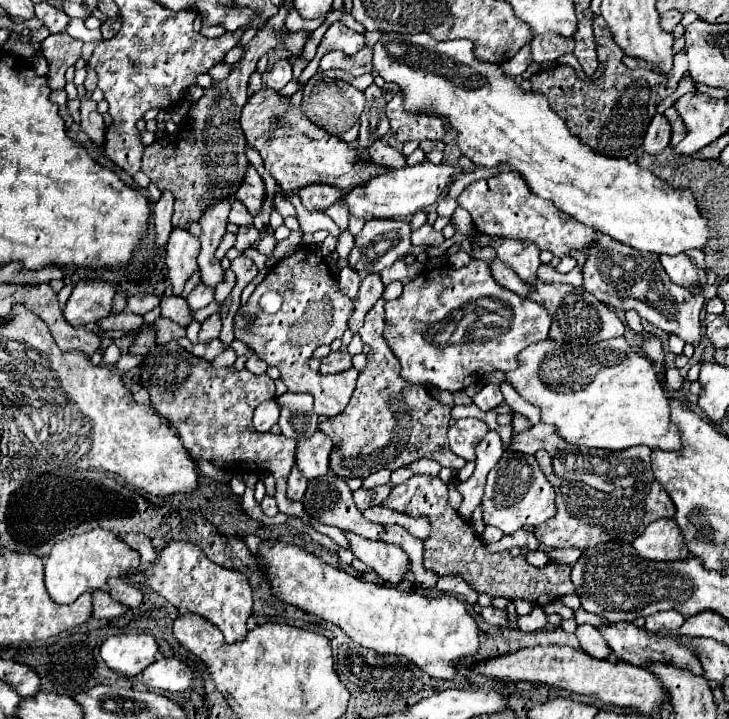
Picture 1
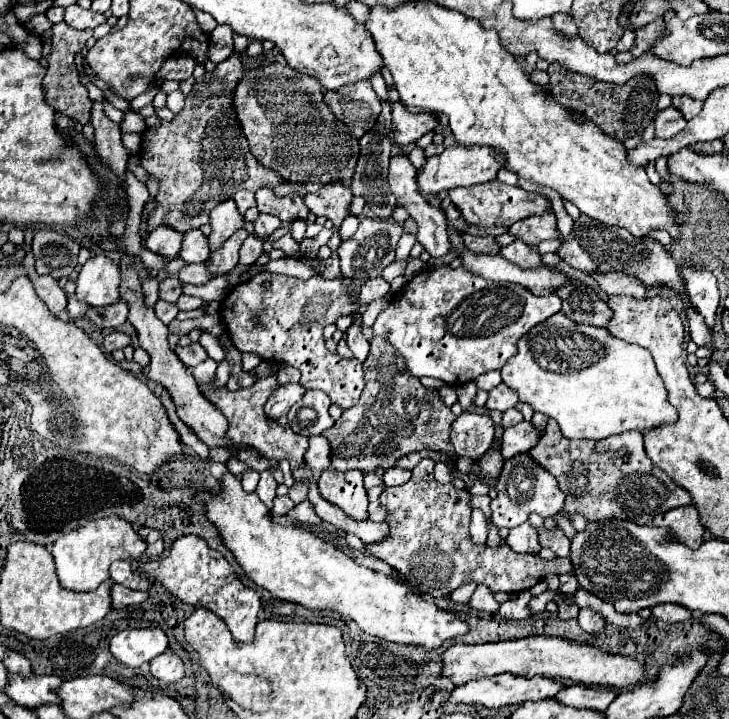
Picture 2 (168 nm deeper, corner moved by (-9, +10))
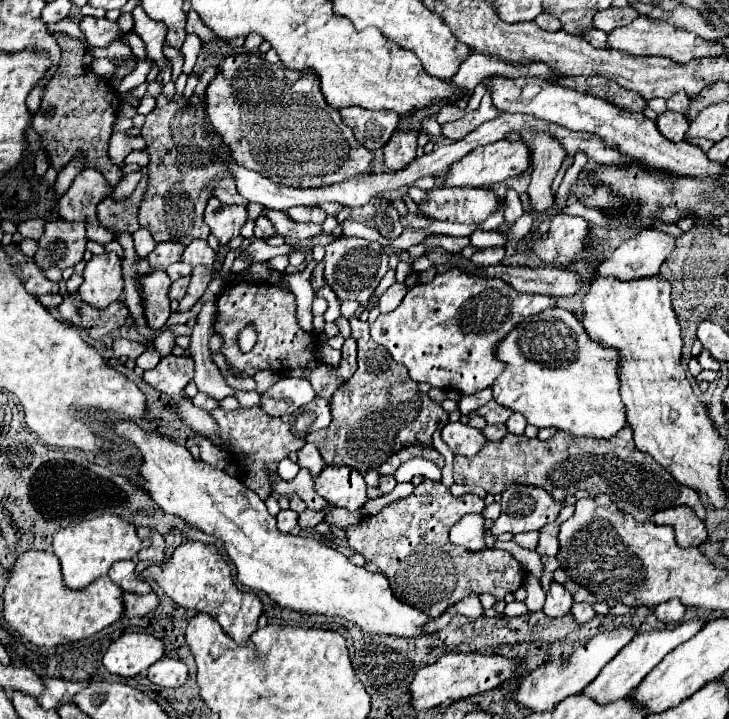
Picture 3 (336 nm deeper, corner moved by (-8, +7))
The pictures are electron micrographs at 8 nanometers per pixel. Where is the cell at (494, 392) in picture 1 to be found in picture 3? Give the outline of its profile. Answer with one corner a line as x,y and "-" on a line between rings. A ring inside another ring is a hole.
489,400
485,406
481,406
479,410
477,410
477,414
479,416
483,416
485,420
487,420
487,424
505,424
507,422
507,418
513,414
509,408
505,408
505,406
501,406
501,404
497,404
495,400

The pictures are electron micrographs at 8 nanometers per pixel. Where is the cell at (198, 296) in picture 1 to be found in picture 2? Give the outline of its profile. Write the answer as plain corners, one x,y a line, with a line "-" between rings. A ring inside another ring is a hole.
198,263
198,265
186,265
182,267
176,277
182,281
182,283
194,283
194,285
202,285
202,283
208,283
208,271
204,269
204,263

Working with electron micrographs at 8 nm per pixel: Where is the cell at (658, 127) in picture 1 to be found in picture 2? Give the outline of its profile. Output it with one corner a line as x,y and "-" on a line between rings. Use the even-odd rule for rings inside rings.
676,107
658,111
654,123
656,123
656,137
660,137
660,139
670,139
686,127
686,119

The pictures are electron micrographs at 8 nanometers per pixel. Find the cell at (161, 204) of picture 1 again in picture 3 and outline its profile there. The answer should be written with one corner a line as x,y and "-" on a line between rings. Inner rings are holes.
159,242
155,250
147,256
151,270
167,270
173,262
177,262
183,254
183,244
179,242

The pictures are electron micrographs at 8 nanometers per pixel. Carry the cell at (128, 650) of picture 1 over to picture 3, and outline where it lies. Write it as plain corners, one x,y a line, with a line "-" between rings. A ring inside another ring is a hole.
123,634
115,640
105,656
103,666
117,676
129,678
147,670
153,662
163,658
163,642
151,634

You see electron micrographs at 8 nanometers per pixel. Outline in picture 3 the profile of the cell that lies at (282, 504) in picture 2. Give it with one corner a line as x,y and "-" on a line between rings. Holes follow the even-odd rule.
281,510
279,514
277,514
277,526
279,526
279,530
281,532
289,532
293,526
297,526
297,512
293,512
293,510

